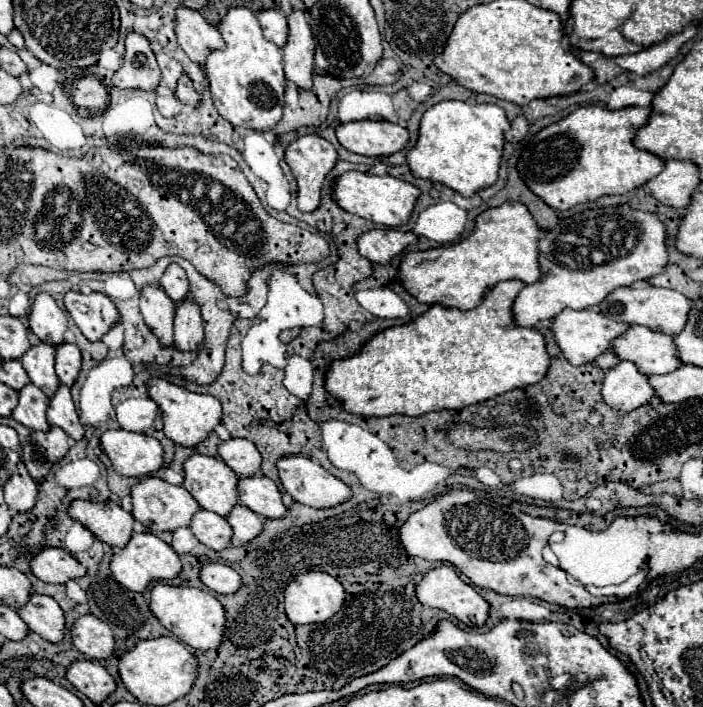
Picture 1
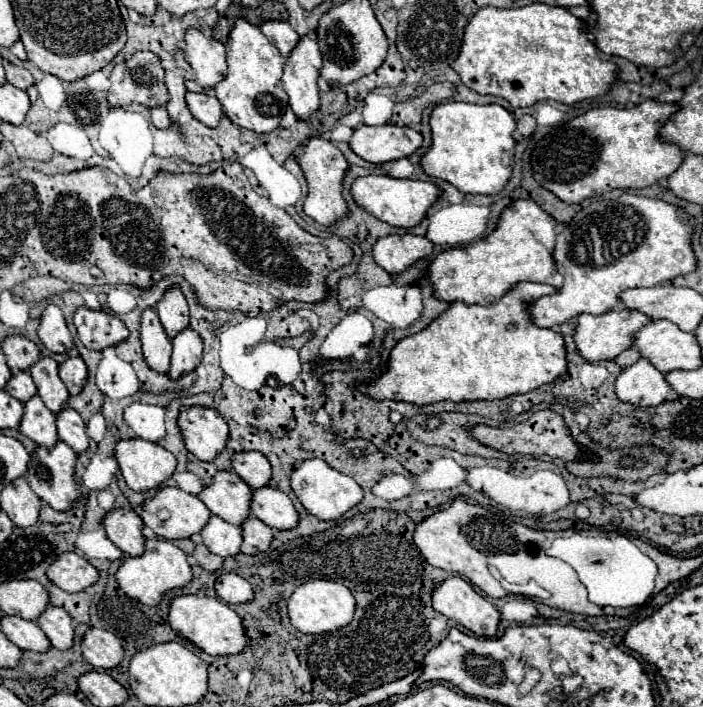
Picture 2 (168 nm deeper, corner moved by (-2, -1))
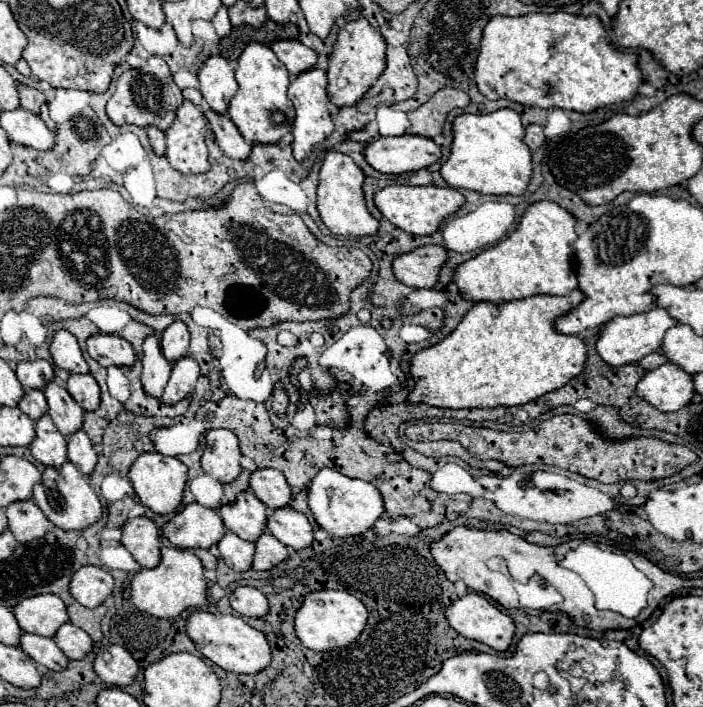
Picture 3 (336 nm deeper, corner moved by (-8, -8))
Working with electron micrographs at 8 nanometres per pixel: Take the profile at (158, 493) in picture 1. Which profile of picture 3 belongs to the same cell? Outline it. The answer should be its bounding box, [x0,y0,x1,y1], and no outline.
[161,502,225,548]

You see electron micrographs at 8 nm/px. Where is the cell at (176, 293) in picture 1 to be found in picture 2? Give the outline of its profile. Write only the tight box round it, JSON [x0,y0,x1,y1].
[157,287,189,339]

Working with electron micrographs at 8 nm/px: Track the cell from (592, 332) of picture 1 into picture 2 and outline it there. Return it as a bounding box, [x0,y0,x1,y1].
[575,309,651,363]

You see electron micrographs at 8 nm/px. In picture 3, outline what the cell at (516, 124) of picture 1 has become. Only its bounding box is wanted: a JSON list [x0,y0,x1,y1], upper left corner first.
[523,124,545,150]

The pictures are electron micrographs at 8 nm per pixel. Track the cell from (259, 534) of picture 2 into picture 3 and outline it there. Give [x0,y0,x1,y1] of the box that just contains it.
[253,532,289,570]

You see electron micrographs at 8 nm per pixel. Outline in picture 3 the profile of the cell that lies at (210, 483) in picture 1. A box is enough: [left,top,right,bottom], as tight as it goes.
[219,490,267,542]

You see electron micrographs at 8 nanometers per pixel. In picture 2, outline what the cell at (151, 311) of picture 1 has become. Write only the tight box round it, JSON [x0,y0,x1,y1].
[141,309,171,373]

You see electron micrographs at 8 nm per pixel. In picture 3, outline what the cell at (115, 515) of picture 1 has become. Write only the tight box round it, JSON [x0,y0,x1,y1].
[121,516,161,568]

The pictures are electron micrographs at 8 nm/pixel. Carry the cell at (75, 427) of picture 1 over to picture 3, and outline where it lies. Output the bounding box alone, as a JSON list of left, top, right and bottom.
[67,430,97,474]

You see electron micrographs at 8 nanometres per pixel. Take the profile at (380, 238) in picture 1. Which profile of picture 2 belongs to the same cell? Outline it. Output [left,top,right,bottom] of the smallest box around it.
[373,235,433,275]

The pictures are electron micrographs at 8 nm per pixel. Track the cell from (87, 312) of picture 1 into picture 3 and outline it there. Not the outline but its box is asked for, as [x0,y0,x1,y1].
[87,334,135,366]

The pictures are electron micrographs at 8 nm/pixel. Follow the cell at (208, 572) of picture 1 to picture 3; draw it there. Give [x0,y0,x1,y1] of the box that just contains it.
[229,586,269,618]

